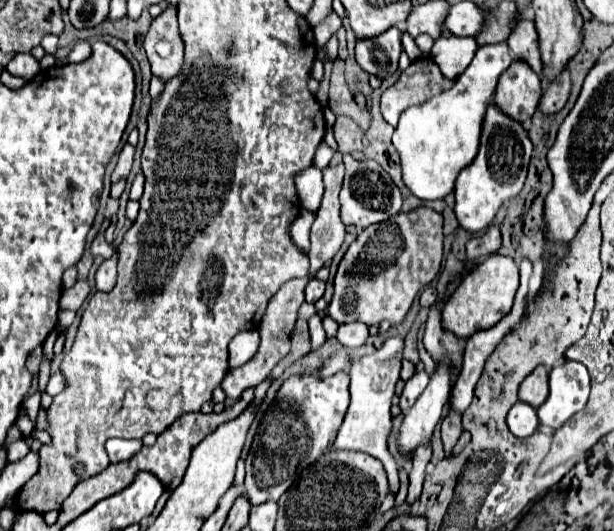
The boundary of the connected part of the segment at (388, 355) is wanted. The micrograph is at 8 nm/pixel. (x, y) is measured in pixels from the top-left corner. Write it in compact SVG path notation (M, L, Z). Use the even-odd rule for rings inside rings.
M389 337L373 355L365 355L351 365L349 393L351 403L345 413L343 425L335 439L335 449L353 449L373 455L385 465L389 483L389 493L396 494L400 487L399 469L391 453L387 451L387 437L391 431L391 399L395 395L395 383L399 381L403 361L403 337Z

